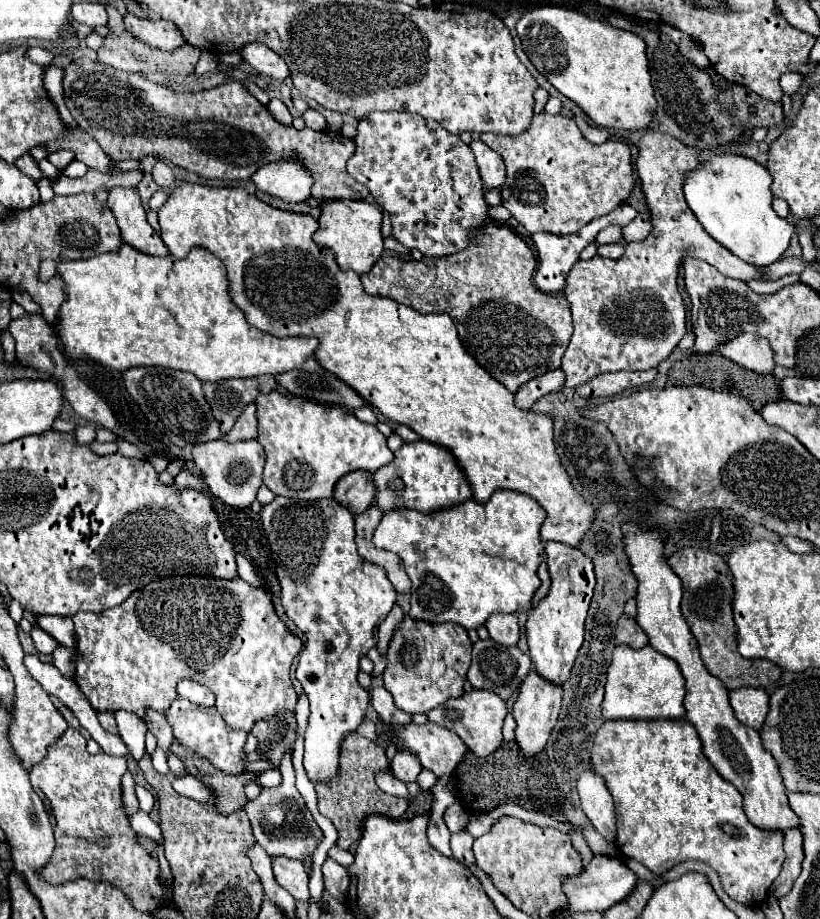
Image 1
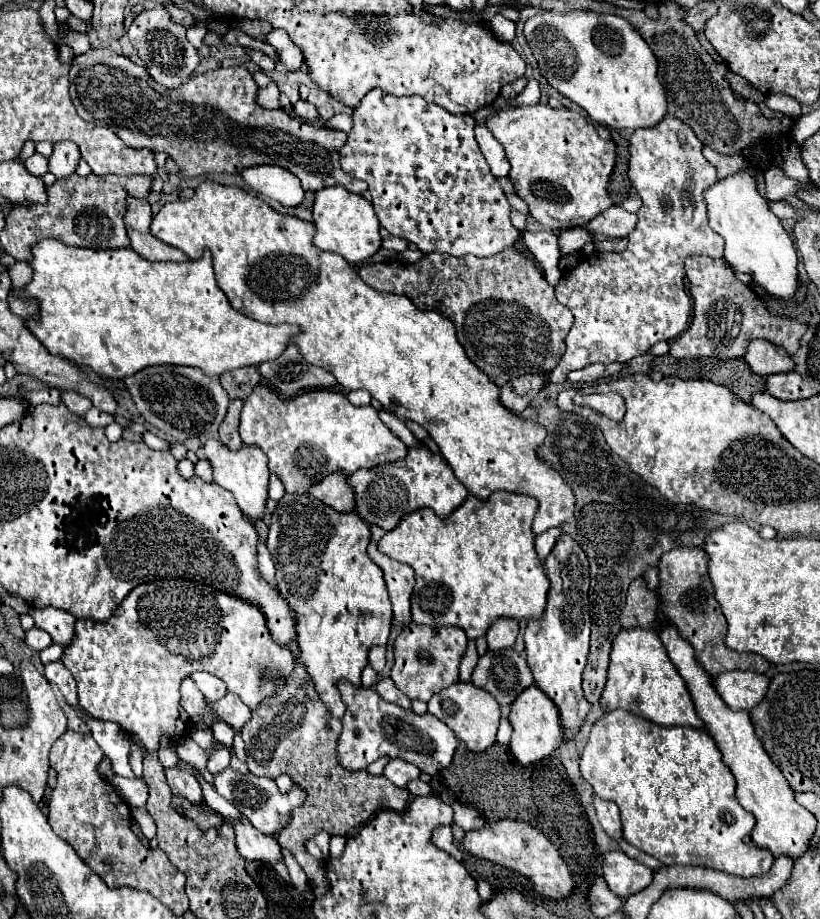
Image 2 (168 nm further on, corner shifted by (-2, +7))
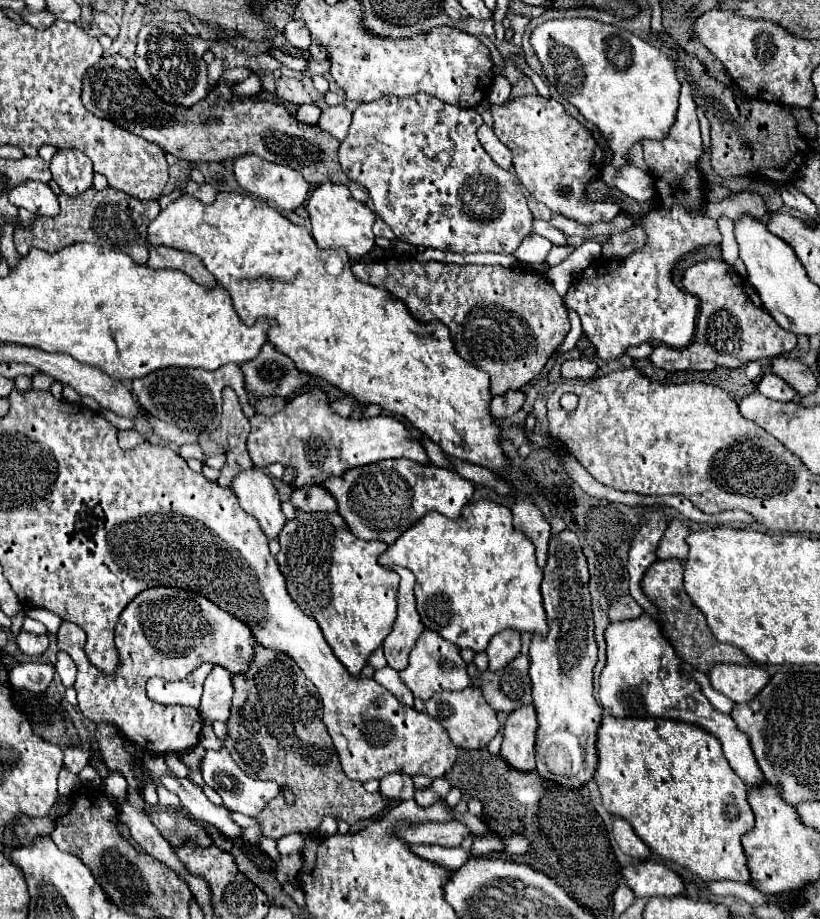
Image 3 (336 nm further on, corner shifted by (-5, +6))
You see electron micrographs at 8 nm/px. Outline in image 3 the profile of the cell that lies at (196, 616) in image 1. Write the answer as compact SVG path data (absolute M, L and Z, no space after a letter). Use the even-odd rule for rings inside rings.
M153 587L153 589L145 589L143 593L139 593L119 617L119 623L115 627L115 649L119 653L119 665L113 671L113 675L105 675L89 661L89 657L85 655L85 633L75 623L63 621L57 633L57 647L69 653L77 665L75 691L77 691L81 713L93 723L103 721L103 723L111 723L119 727L121 733L127 739L135 741L143 751L165 755L165 753L185 753L187 749L193 749L199 743L203 721L197 709L193 707L163 705L163 703L149 699L145 691L147 681L151 677L161 677L165 681L179 681L187 677L191 671L195 671L201 663L213 663L213 665L221 665L227 671L245 673L251 667L257 639L253 637L249 627L245 627L245 623L241 623L235 615L229 615L227 611L223 611L213 601L205 599L203 595L197 595L193 591L173 589L173 587Z

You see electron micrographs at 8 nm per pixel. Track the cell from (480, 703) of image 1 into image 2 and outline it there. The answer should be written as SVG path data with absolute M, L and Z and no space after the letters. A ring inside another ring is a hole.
M456 682L450 688L434 694L428 702L428 712L438 720L442 720L456 734L456 738L462 740L466 748L472 752L482 752L496 740L500 706L498 702L494 702L494 698L490 698L490 694L484 694L484 690L478 690L470 682Z

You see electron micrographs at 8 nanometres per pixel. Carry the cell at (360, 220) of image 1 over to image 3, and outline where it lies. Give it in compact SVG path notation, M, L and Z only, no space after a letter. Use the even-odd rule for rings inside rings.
M323 183L319 185L307 203L309 219L311 219L311 235L319 249L337 249L343 247L351 259L361 259L375 247L373 223L377 215L361 201L357 201L345 185Z

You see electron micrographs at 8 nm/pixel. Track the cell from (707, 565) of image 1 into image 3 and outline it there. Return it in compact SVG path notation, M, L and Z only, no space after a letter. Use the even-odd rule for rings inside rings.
M667 559L667 561L655 561L643 577L643 591L645 595L659 607L661 615L661 625L663 625L663 633L667 635L667 639L671 641L671 645L677 649L677 653L697 671L711 671L715 665L719 663L733 663L733 665L755 665L753 661L747 659L745 653L741 653L737 647L733 645L723 645L719 643L713 633L709 631L707 623L705 623L705 615L699 607L695 607L695 603L691 603L689 593L685 591L683 585L683 561L681 559Z

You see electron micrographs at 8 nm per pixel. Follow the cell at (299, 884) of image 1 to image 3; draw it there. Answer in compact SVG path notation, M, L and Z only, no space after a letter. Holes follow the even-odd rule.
M145 753L143 761L145 761L147 769L151 771L151 775L155 779L159 779L169 791L173 791L181 799L183 807L189 811L189 815L193 819L205 821L205 823L217 827L223 835L229 835L231 839L243 837L243 827L231 819L231 811L227 807L219 807L219 805L211 803L197 783L173 775L161 755L153 757L151 753Z

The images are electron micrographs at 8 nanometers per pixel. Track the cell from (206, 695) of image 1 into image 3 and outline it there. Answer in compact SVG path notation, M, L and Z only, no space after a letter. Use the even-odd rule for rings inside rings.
M215 665L203 685L203 697L199 705L203 723L205 725L213 725L215 721L227 723L231 715L231 697L233 697L231 675L223 667Z

